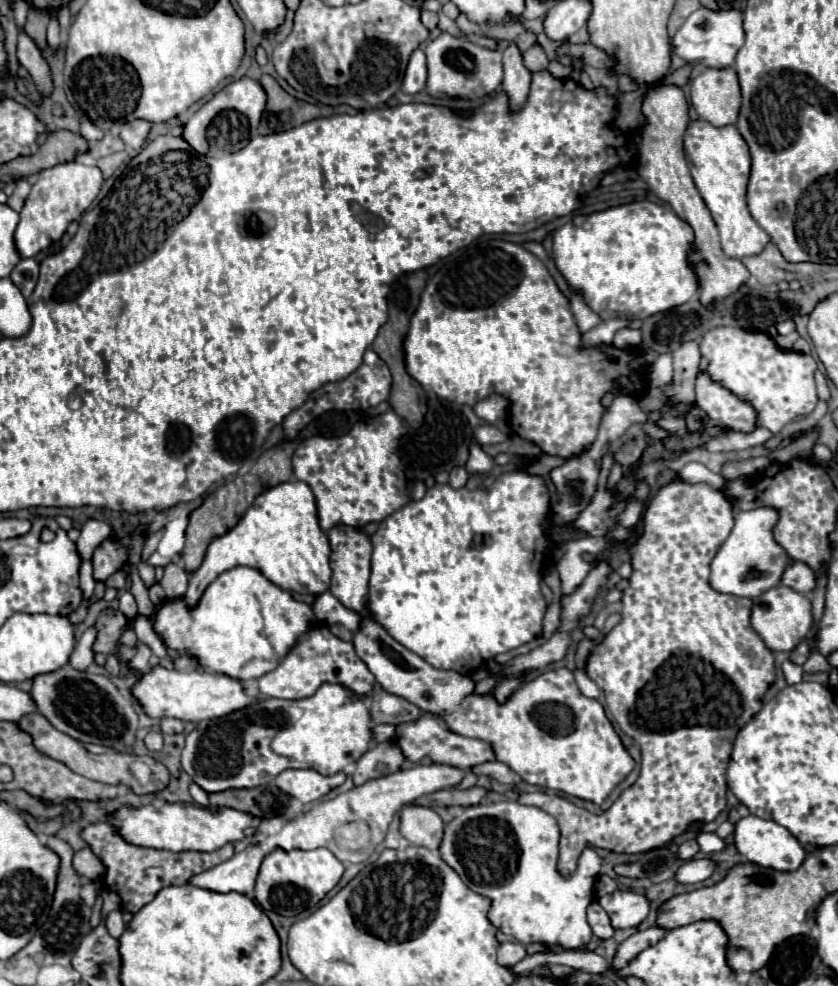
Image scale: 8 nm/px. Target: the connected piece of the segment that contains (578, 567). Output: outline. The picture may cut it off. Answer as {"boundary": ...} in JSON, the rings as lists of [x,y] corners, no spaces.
{"boundary":[[[581,537],[575,541],[569,541],[565,547],[565,555],[557,563],[557,571],[563,579],[563,593],[575,591],[588,575],[591,565],[585,563],[581,553],[583,551],[601,551],[603,549],[603,537]]]}

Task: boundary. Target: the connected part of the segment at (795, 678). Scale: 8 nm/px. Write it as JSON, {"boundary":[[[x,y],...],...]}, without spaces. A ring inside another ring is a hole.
{"boundary":[[[783,661],[781,671],[783,671],[785,681],[787,681],[789,685],[795,685],[795,683],[799,683],[799,681],[803,679],[803,667],[799,667],[799,665],[791,663],[791,661]]]}

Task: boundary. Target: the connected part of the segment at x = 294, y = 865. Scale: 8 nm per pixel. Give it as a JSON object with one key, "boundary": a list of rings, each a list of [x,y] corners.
{"boundary":[[[325,847],[313,851],[283,851],[275,849],[267,855],[259,869],[259,881],[255,883],[255,901],[265,911],[293,917],[305,909],[313,909],[319,901],[339,883],[343,875],[343,863]]]}

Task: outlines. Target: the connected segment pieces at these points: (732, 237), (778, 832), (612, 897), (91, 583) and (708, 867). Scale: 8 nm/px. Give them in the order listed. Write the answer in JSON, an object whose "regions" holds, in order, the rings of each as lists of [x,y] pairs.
{"regions":[[[[693,121],[685,131],[685,155],[689,161],[691,177],[719,229],[725,255],[733,259],[759,255],[769,243],[769,235],[751,217],[745,201],[751,157],[741,133],[733,125],[713,127],[707,121]]],[[[749,815],[741,821],[735,823],[733,833],[735,837],[735,847],[737,851],[755,865],[761,867],[769,867],[769,869],[777,869],[777,871],[797,871],[805,859],[805,849],[803,845],[781,825],[777,825],[775,821],[767,821],[755,815]]],[[[617,889],[598,900],[603,909],[609,913],[615,929],[637,927],[649,915],[649,899],[635,891]]],[[[83,561],[81,565],[81,591],[85,599],[91,599],[95,589],[95,579],[93,579],[93,565],[91,561]]],[[[707,857],[689,859],[679,867],[675,879],[679,883],[699,883],[699,881],[705,881],[707,877],[711,877],[713,871],[715,871],[715,861],[713,859],[707,859]]]]}

